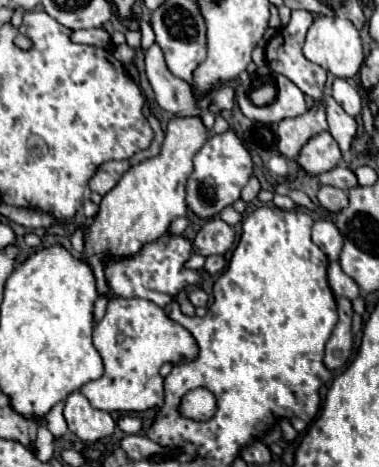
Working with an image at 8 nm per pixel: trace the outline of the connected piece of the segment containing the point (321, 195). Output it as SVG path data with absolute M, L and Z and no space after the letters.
M321 186L319 192L317 192L317 202L325 210L339 214L343 208L347 208L347 192L333 188L333 186Z

